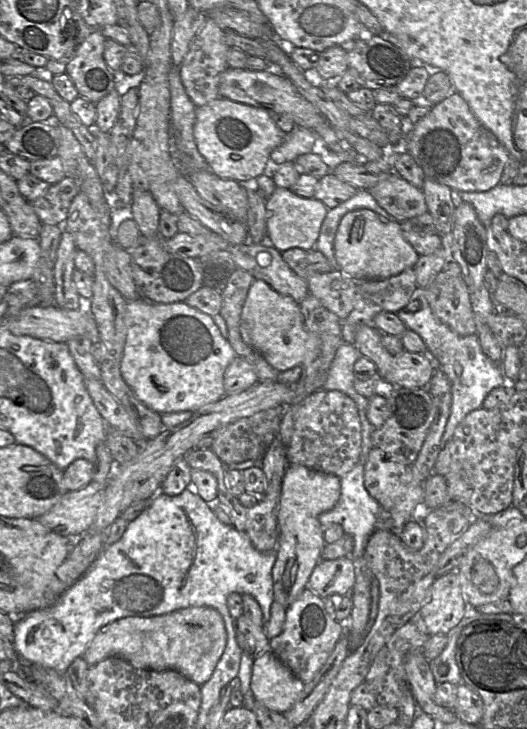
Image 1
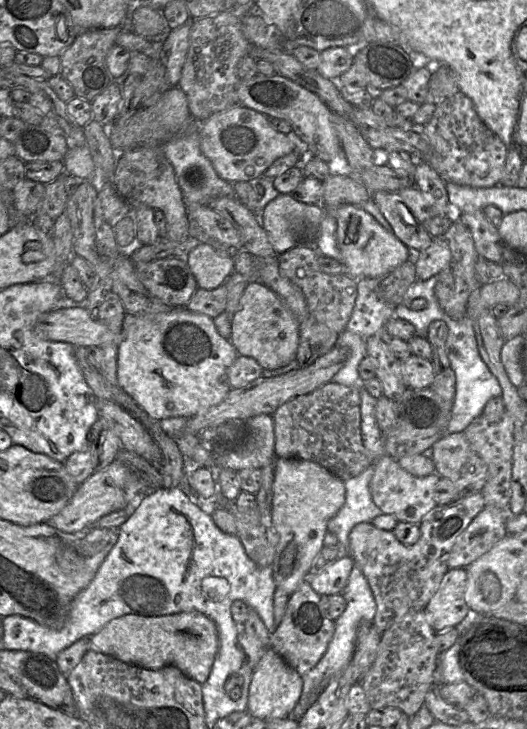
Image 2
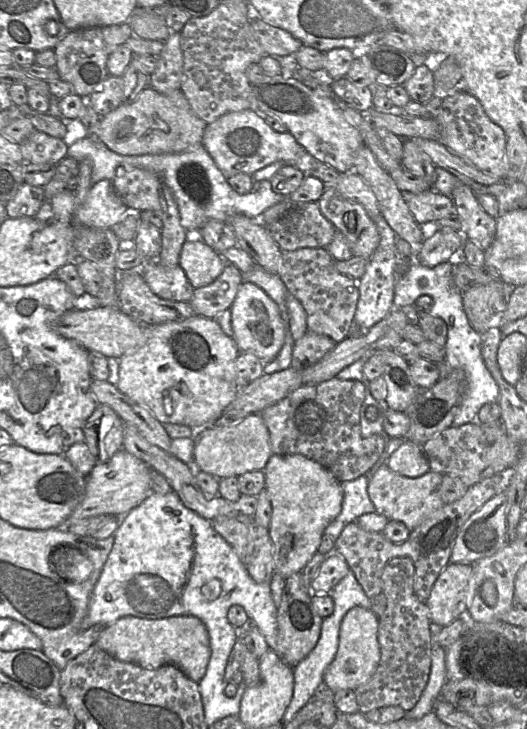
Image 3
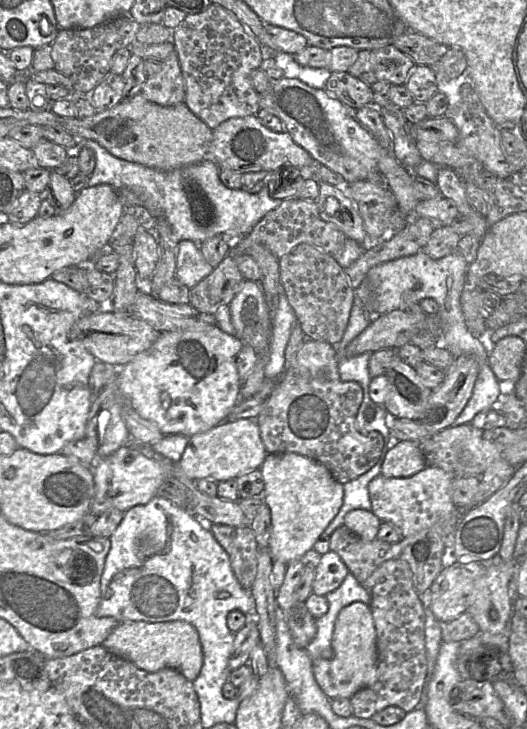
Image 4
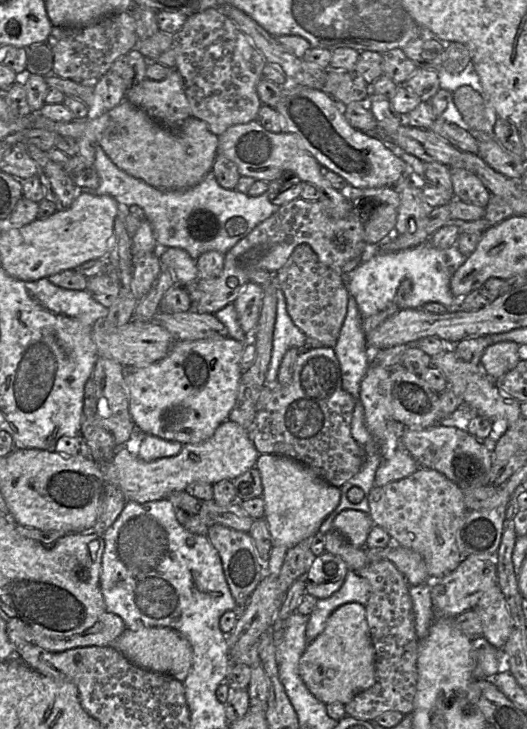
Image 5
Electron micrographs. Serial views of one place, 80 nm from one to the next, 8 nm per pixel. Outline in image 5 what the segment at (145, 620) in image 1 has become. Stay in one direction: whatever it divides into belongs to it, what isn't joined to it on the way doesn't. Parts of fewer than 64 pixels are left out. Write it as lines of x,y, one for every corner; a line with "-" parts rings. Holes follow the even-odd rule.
167,627
125,629
110,645
122,653
136,666
162,674
168,674
183,682
192,667
192,647
189,641
178,631

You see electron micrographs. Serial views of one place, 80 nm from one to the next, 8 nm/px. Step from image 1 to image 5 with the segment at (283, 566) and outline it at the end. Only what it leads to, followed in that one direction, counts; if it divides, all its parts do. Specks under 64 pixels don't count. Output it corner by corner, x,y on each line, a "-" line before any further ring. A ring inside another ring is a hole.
259,454
255,466
261,475
262,498
265,503
264,518
272,536
272,546
286,546
289,549
307,538
312,538
340,502
339,487
327,483
310,467
293,458
279,454

